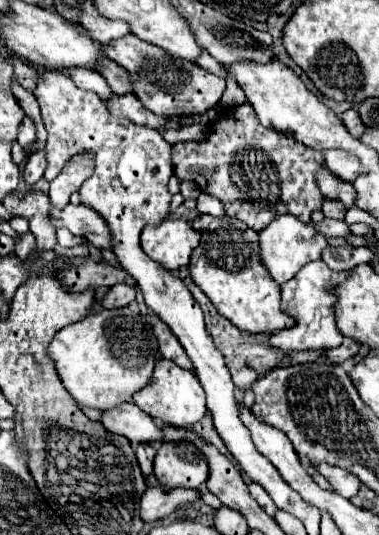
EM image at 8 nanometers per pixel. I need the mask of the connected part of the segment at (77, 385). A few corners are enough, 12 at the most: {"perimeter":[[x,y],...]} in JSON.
{"perimeter":[[139,305],[63,327],[71,397],[105,411],[147,385],[159,347]]}

